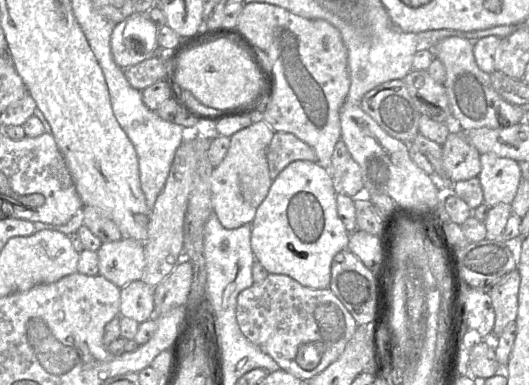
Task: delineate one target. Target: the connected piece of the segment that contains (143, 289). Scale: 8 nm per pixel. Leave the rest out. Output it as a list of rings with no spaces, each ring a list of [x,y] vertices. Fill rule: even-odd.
[[[143,280],[133,281],[122,287],[119,313],[139,324],[154,317],[154,287]]]

